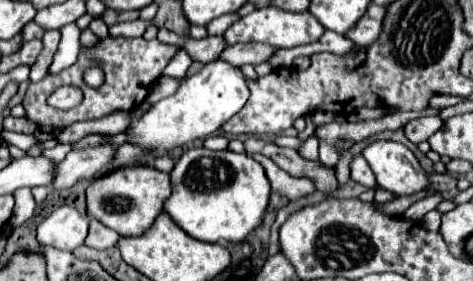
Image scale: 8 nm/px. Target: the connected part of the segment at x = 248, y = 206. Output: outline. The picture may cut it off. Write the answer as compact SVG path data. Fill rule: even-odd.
M204 147L188 149L170 173L172 195L166 213L190 237L206 243L242 243L254 233L268 211L270 181L264 167L246 153L210 151Z

